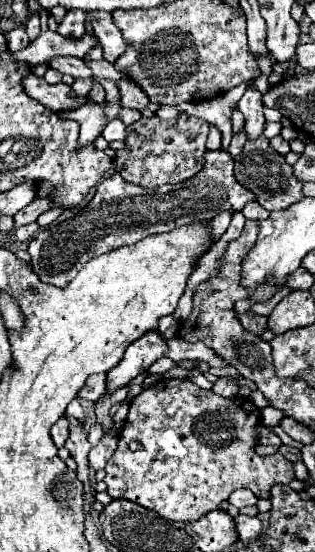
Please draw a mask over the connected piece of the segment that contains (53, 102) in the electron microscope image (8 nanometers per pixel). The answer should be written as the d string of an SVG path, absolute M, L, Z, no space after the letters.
M30 74L24 82L28 94L32 98L36 98L40 104L44 104L48 110L52 112L74 112L78 110L82 104L88 102L88 98L84 96L70 96L70 86L66 86L64 82L58 82L54 86L50 86L44 78L36 78L34 74Z

